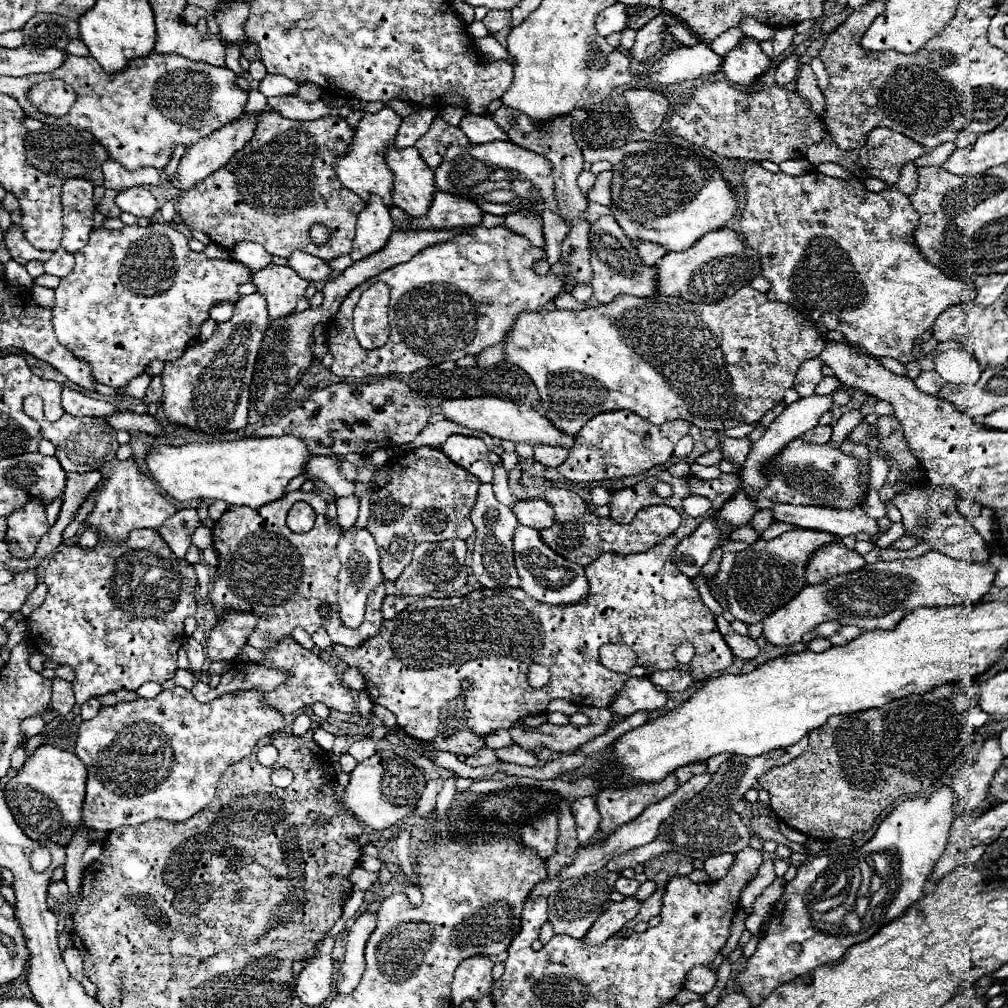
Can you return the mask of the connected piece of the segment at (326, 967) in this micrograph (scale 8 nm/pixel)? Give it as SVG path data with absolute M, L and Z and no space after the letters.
M328 933L318 945L314 955L306 957L304 969L298 973L296 979L296 995L302 999L302 1003L316 1007L320 1005L330 993L332 993L332 949L334 949L334 937Z

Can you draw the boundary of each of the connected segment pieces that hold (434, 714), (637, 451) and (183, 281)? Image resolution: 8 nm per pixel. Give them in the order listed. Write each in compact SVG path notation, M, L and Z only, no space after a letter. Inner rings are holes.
M682 515L680 529L674 531L672 535L668 535L668 539L664 539L664 543L658 543L656 547L650 547L650 549L644 551L644 553L634 553L634 555L604 553L604 555L600 555L600 557L598 557L592 565L588 565L588 569L586 569L586 575L588 575L588 581L590 581L590 593L588 593L588 597L584 599L584 603L562 605L562 607L560 607L560 605L546 605L546 603L540 603L538 599L528 597L528 593L522 591L522 589L518 589L518 587L516 587L516 589L476 589L476 591L472 591L472 593L468 593L468 595L464 595L464 597L446 597L446 599L422 597L422 599L416 599L412 605L408 605L400 615L396 615L396 619L382 621L380 633L374 635L372 639L368 639L364 645L360 645L360 647L356 647L356 649L348 649L348 647L344 647L344 645L334 645L334 653L336 653L336 657L338 657L340 661L344 661L348 667L354 667L354 669L358 669L358 671L362 673L362 677L366 679L366 691L368 691L372 703L378 703L378 705L390 709L390 711L396 715L396 719L398 719L398 727L400 727L406 735L410 735L410 737L414 737L414 739L420 739L420 741L434 741L434 737L438 735L438 727L440 727L440 719L438 719L440 709L442 709L448 701L452 701L454 697L458 697L458 695L462 693L462 681L466 681L466 679L470 681L470 687L468 687L468 691L466 691L466 701L464 701L464 719L466 719L468 727L470 727L474 733L478 733L478 735L490 735L490 733L494 733L494 731L498 731L498 729L502 729L502 727L508 729L508 727L512 727L512 723L516 723L516 721L520 721L520 719L524 719L524 717L528 717L528 715L544 715L544 713L546 713L546 707L548 707L548 703L550 703L552 699L568 699L568 701L572 701L572 703L576 703L576 705L584 705L584 707L586 707L586 705L608 707L608 703L612 703L612 695L616 695L616 691L620 691L620 687L624 687L626 679L630 679L630 677L648 677L648 675L652 675L654 671L684 669L684 671L690 671L690 673L696 677L696 681L704 681L704 679L710 677L712 673L718 673L718 671L728 669L728 667L732 665L732 661L734 661L734 655L732 655L732 651L728 651L728 645L724 643L724 637L718 633L718 627L716 627L716 623L714 623L714 615L712 615L712 611L702 603L700 593L698 593L698 589L694 587L694 583L692 583L686 575L682 575L682 573L674 567L674 563L672 563L672 551L674 551L674 547L680 543L680 539L684 539L686 535L690 535L692 531L696 531L696 527L698 527L704 519L708 519L708 515L702 515L702 517L698 517L698 519L688 517L688 515ZM606 643L624 643L624 645L628 645L628 647L636 653L636 657L638 657L636 665L634 665L628 673L614 673L614 671L606 669L606 667L600 663L600 659L598 659L598 649L600 649L600 645L606 645ZM682 643L694 645L694 659L692 659L690 663L686 663L686 665L678 663L676 657L674 657L674 651L676 651ZM532 663L540 663L540 665L548 667L548 671L550 671L550 681L548 681L548 685L544 685L544 687L540 687L540 689L530 687L530 683L528 683L528 667L530 667Z
M606 411L590 419L570 449L568 459L558 467L560 475L574 483L592 483L604 479L620 479L648 471L654 465L662 465L672 457L676 441L688 435L690 423L682 419L672 419L662 425L652 425L640 419L634 411Z
M150 223L146 227L126 225L118 231L104 227L94 229L88 245L76 251L74 257L76 265L72 273L56 287L52 325L58 341L68 347L76 359L88 363L98 383L110 387L124 387L130 379L144 373L154 359L178 359L190 341L198 337L200 325L208 319L210 309L224 299L236 303L240 299L238 285L250 277L248 267L240 261L212 261L204 253L192 251L186 237L168 223Z

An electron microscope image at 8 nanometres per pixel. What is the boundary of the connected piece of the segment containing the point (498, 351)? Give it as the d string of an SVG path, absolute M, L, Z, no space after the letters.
M498 343L490 349L484 349L478 357L476 357L476 363L480 367L490 367L490 365L496 365L498 361L502 361L502 349L504 349L504 343Z

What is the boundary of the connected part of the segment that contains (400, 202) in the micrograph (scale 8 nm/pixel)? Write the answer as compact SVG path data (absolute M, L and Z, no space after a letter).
M388 147L386 163L394 173L392 199L408 217L420 217L432 203L434 171L422 161L416 147Z

